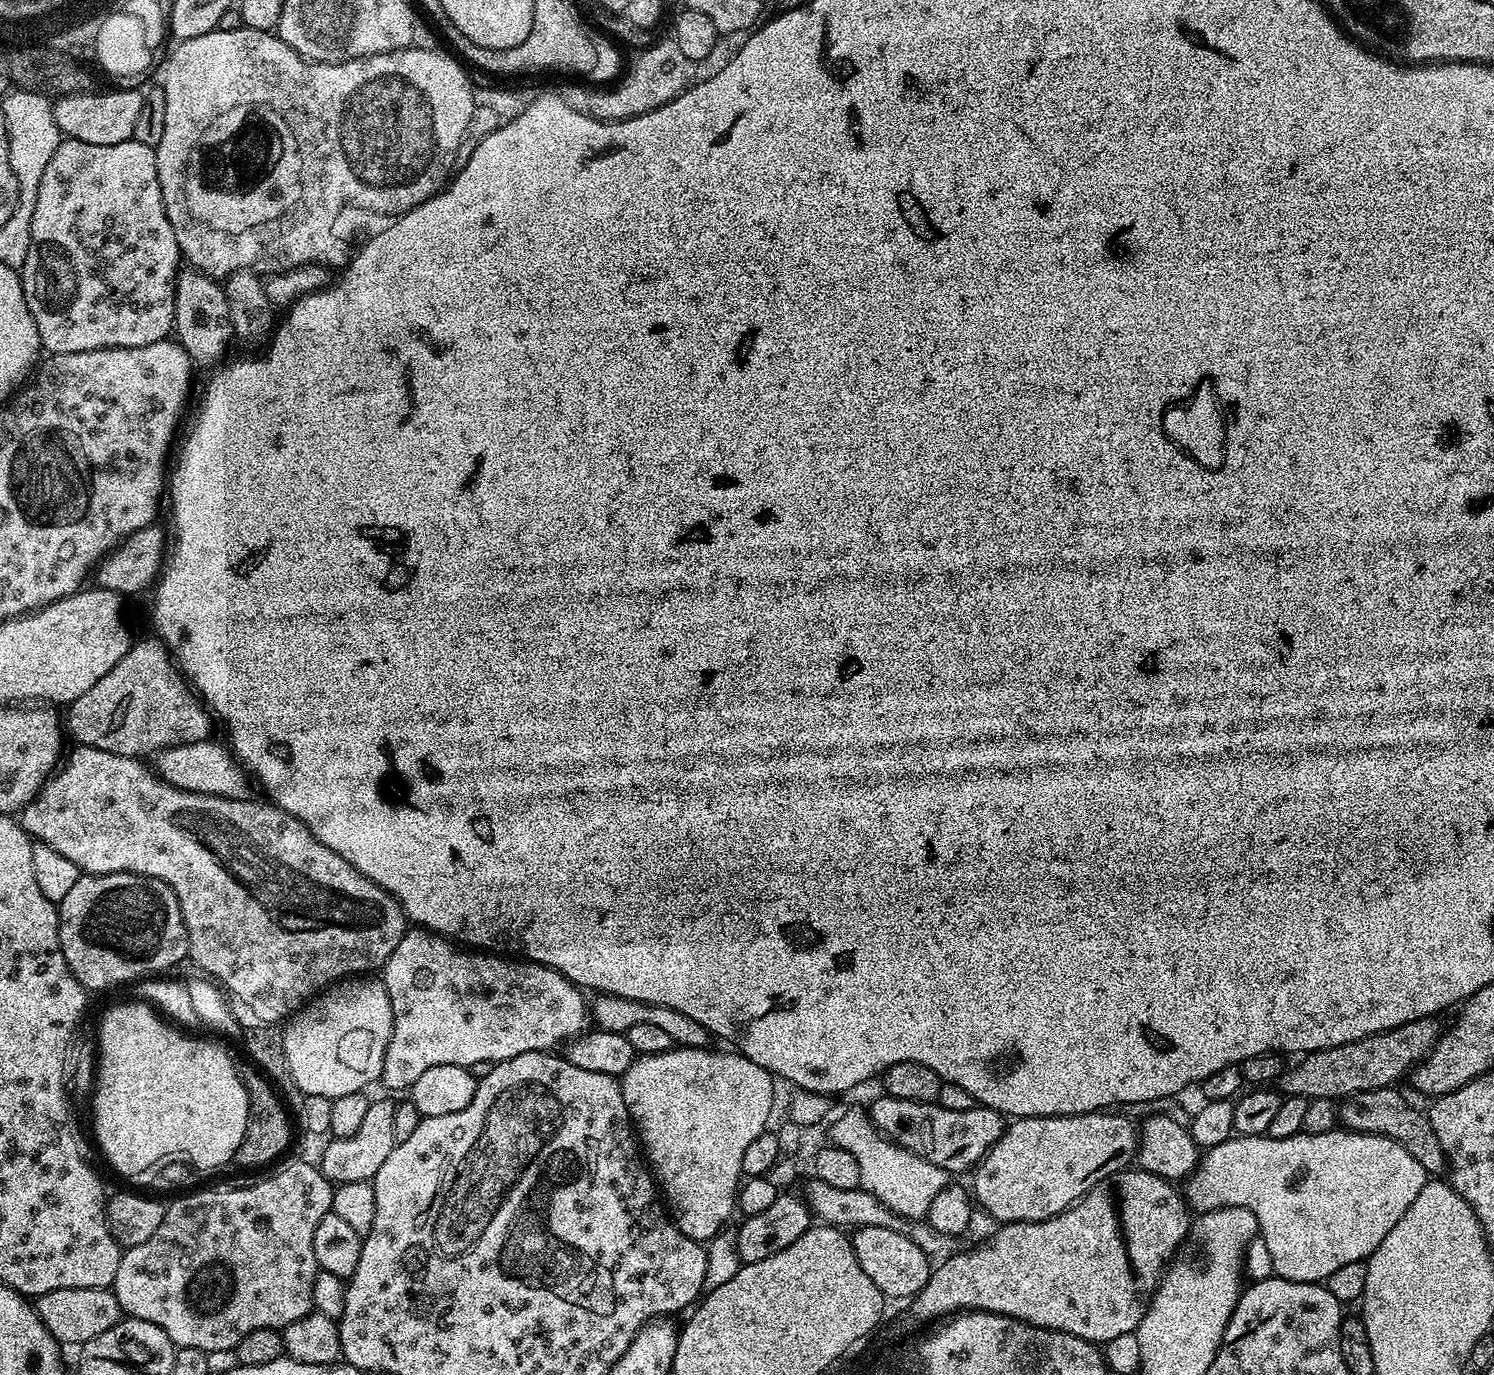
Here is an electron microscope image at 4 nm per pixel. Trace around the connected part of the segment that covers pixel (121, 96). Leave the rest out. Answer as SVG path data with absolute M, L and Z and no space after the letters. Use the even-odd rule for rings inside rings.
M124 86L121 92L96 92L97 90L92 90L78 92L75 96L59 97L52 106L54 122L58 122L61 133L70 140L90 142L94 146L114 146L114 142L126 142L132 139L134 122L138 119L144 97L144 92L141 89L132 87L136 86Z

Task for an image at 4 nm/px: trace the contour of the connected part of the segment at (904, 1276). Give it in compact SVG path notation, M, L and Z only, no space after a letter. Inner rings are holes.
M866 1226L857 1228L850 1236L854 1246L854 1254L858 1258L858 1266L866 1273L866 1278L878 1286L878 1290L886 1298L892 1296L896 1300L907 1301L917 1296L932 1277L933 1261L908 1237L907 1232L886 1230L886 1226Z

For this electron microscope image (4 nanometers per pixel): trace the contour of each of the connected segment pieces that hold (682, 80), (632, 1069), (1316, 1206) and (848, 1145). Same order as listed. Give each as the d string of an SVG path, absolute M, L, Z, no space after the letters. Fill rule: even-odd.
M675 39L660 40L642 49L629 64L627 61L622 75L611 86L605 87L605 92L590 93L583 107L596 120L629 120L641 116L650 110L658 110L658 106L670 102L692 87L697 79L696 68L697 61L686 58L686 54L678 50Z
M674 1046L662 1054L650 1054L649 1056L637 1055L636 1061L627 1068L623 1076L619 1077L622 1098L626 1102L628 1116L632 1119L635 1135L638 1137L639 1147L646 1157L647 1163L654 1169L655 1179L662 1189L663 1199L666 1201L667 1211L676 1222L676 1228L686 1234L686 1238L709 1242L731 1221L733 1213L737 1211L736 1194L742 1183L742 1160L743 1155L750 1147L750 1142L762 1135L768 1127L770 1118L771 1103L774 1100L774 1086L772 1085L773 1075L762 1066L750 1062L750 1058L740 1055L735 1050L728 1052L712 1052L711 1047L707 1048L681 1048Z
M1333 1130L1322 1134L1310 1134L1303 1131L1299 1136L1290 1138L1270 1138L1267 1134L1263 1136L1233 1135L1232 1139L1222 1142L1222 1146L1214 1146L1201 1155L1192 1175L1183 1181L1182 1195L1189 1209L1196 1211L1197 1208L1197 1213L1200 1214L1214 1212L1218 1208L1238 1208L1254 1214L1262 1240L1264 1236L1264 1248L1268 1251L1269 1262L1272 1263L1271 1271L1290 1282L1318 1284L1327 1282L1330 1274L1334 1274L1334 1270L1338 1270L1338 1266L1346 1266L1350 1262L1359 1260L1367 1261L1368 1257L1374 1254L1374 1250L1378 1250L1378 1246L1382 1246L1382 1238L1386 1238L1386 1234L1390 1234L1390 1230L1394 1230L1394 1226L1398 1226L1398 1218L1402 1218L1402 1214L1406 1214L1406 1210L1410 1210L1410 1202L1414 1202L1414 1198L1418 1198L1422 1186L1428 1183L1429 1179L1428 1172L1419 1164L1418 1158L1414 1158L1414 1154L1410 1154L1410 1150L1402 1150L1402 1146L1398 1146L1398 1142L1385 1136L1351 1130Z
M860 1108L844 1112L832 1124L831 1143L846 1150L858 1161L860 1187L865 1188L882 1206L890 1206L898 1215L909 1222L927 1217L930 1202L950 1183L950 1173L934 1162L926 1162L918 1153L911 1152L893 1140L883 1136L872 1124L871 1115Z

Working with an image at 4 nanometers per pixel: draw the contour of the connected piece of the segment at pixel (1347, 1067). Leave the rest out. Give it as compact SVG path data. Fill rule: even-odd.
M1427 1016L1414 1022L1406 1022L1397 1028L1391 1028L1385 1032L1379 1032L1373 1036L1362 1038L1358 1042L1346 1042L1342 1046L1323 1048L1317 1052L1307 1053L1301 1064L1285 1067L1278 1081L1278 1088L1284 1096L1301 1096L1310 1100L1343 1101L1354 1094L1362 1094L1366 1090L1378 1090L1379 1088L1391 1088L1399 1085L1400 1079L1407 1077L1415 1069L1416 1065L1423 1061L1428 1051L1434 1047L1440 1039L1441 1029L1436 1028L1437 1021Z

